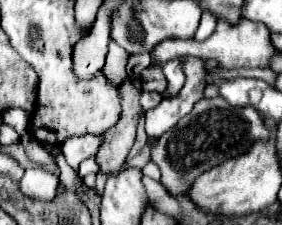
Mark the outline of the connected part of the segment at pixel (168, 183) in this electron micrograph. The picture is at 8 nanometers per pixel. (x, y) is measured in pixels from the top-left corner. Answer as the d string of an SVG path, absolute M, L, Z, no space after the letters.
M202 99L194 109L178 121L176 127L166 131L152 147L152 161L160 167L160 183L172 197L186 195L198 175L212 169L214 165L232 157L238 157L250 149L256 139L266 139L262 115L250 107L232 107L226 99Z

